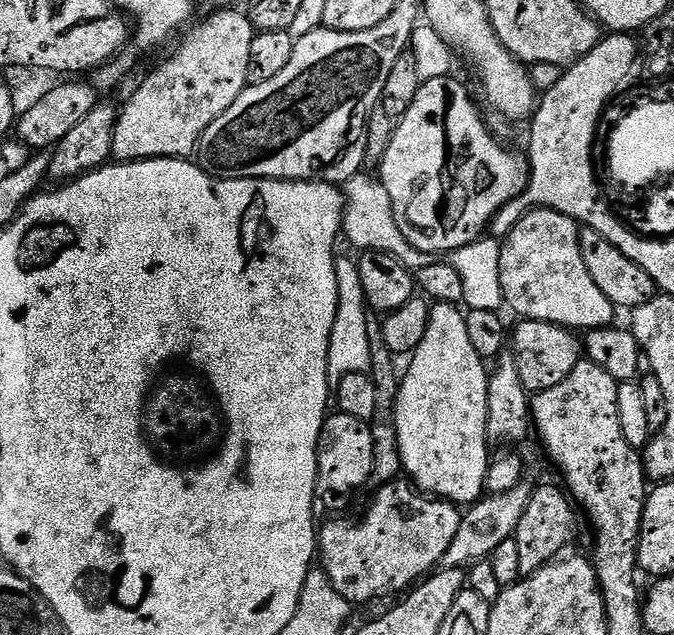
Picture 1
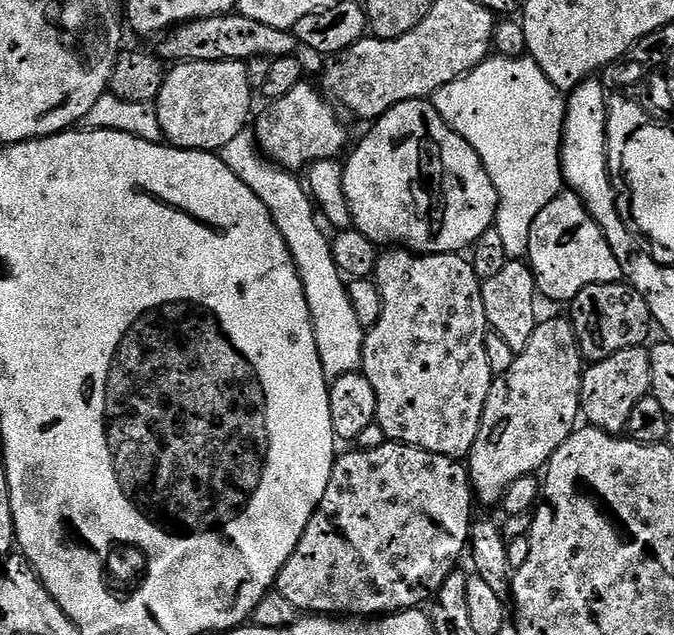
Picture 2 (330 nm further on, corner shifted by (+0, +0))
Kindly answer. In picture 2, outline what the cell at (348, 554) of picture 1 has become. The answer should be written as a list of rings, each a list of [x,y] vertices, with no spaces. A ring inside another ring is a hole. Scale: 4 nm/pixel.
[[[386,442],[377,448],[360,448],[356,452],[348,452],[337,455],[332,463],[330,482],[326,486],[326,494],[322,494],[320,504],[315,514],[310,518],[294,554],[282,566],[274,585],[275,591],[282,594],[294,606],[304,614],[335,614],[340,618],[379,618],[385,614],[416,610],[427,605],[436,595],[436,591],[446,582],[450,573],[457,571],[460,555],[465,555],[470,544],[470,533],[474,523],[472,516],[472,504],[474,505],[474,493],[472,481],[468,475],[467,467],[459,459],[427,452],[425,448],[415,448],[409,444],[397,444]]]

